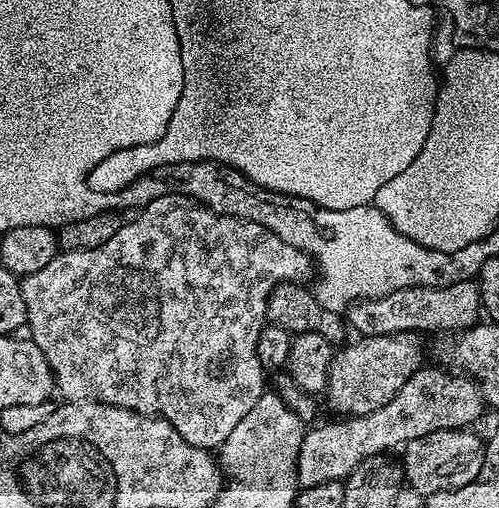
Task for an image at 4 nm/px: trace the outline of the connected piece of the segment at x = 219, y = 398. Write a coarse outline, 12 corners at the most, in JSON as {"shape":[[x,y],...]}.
{"shape":[[164,194],[21,279],[57,393],[217,451],[309,255]]}

